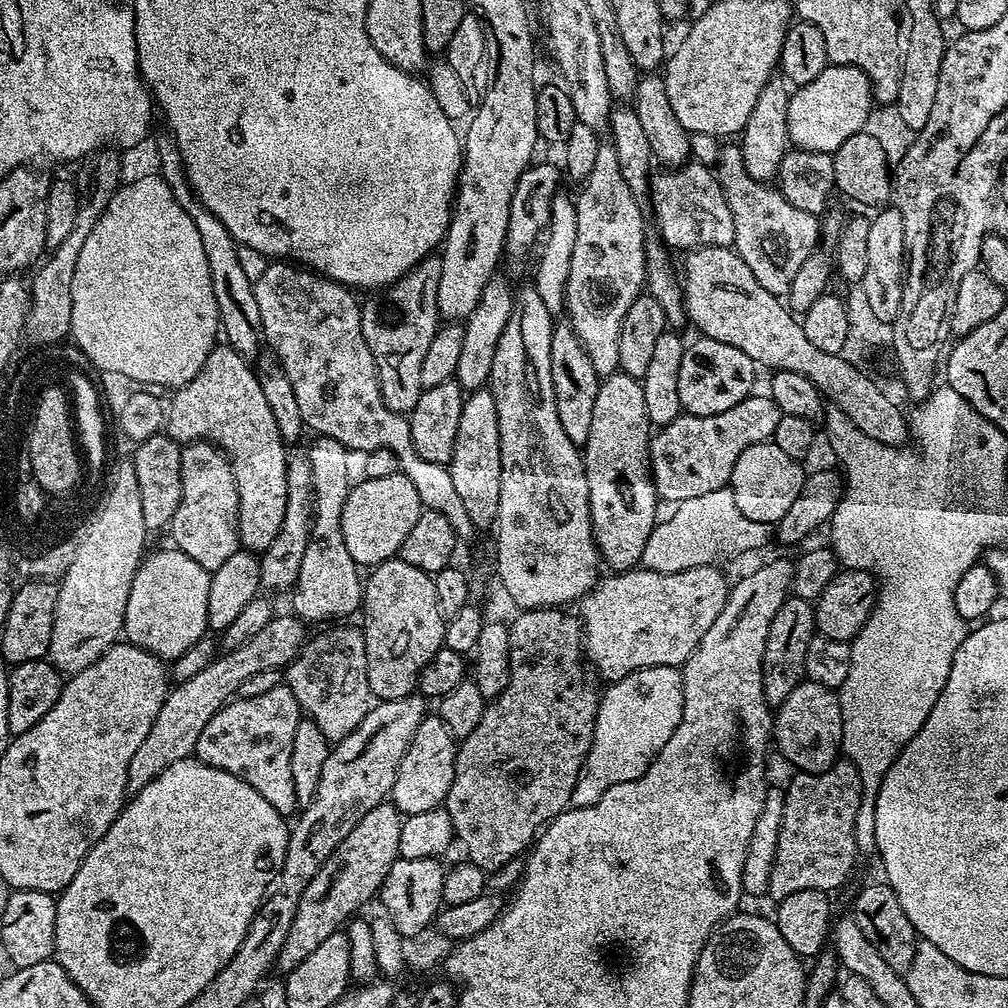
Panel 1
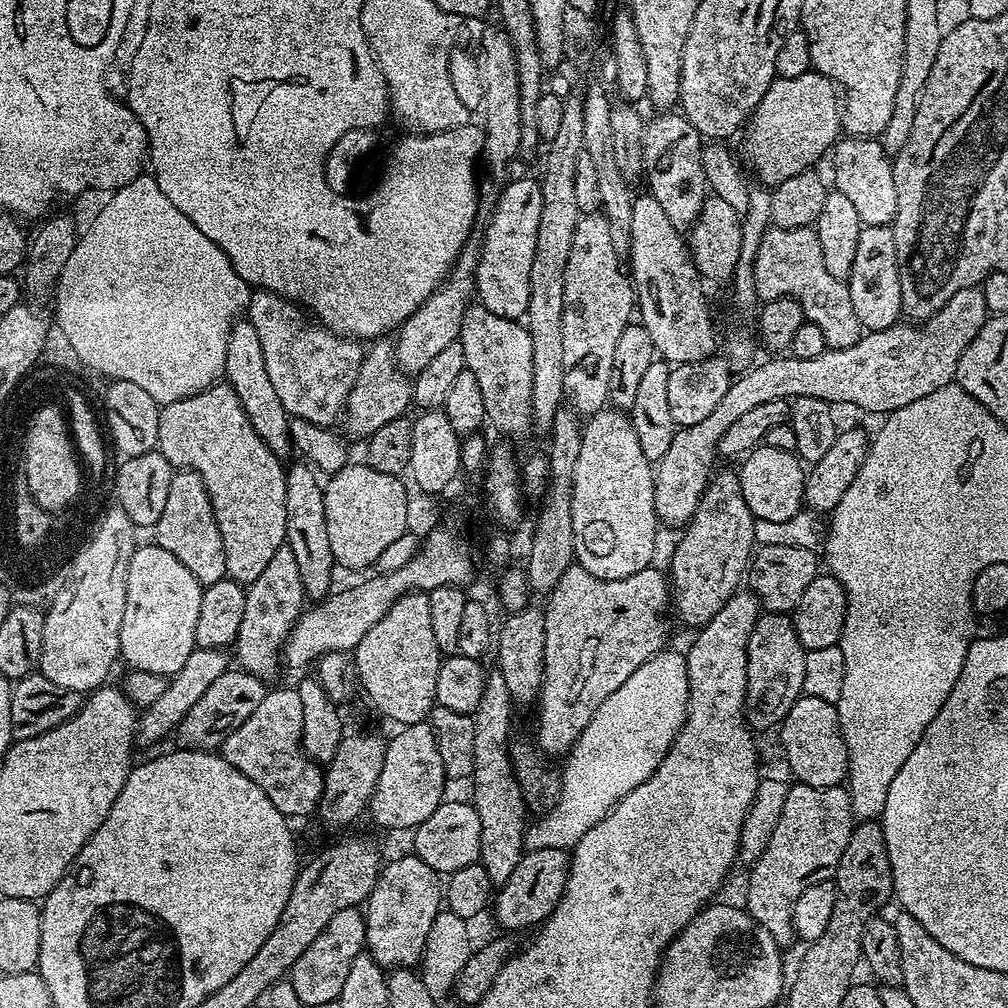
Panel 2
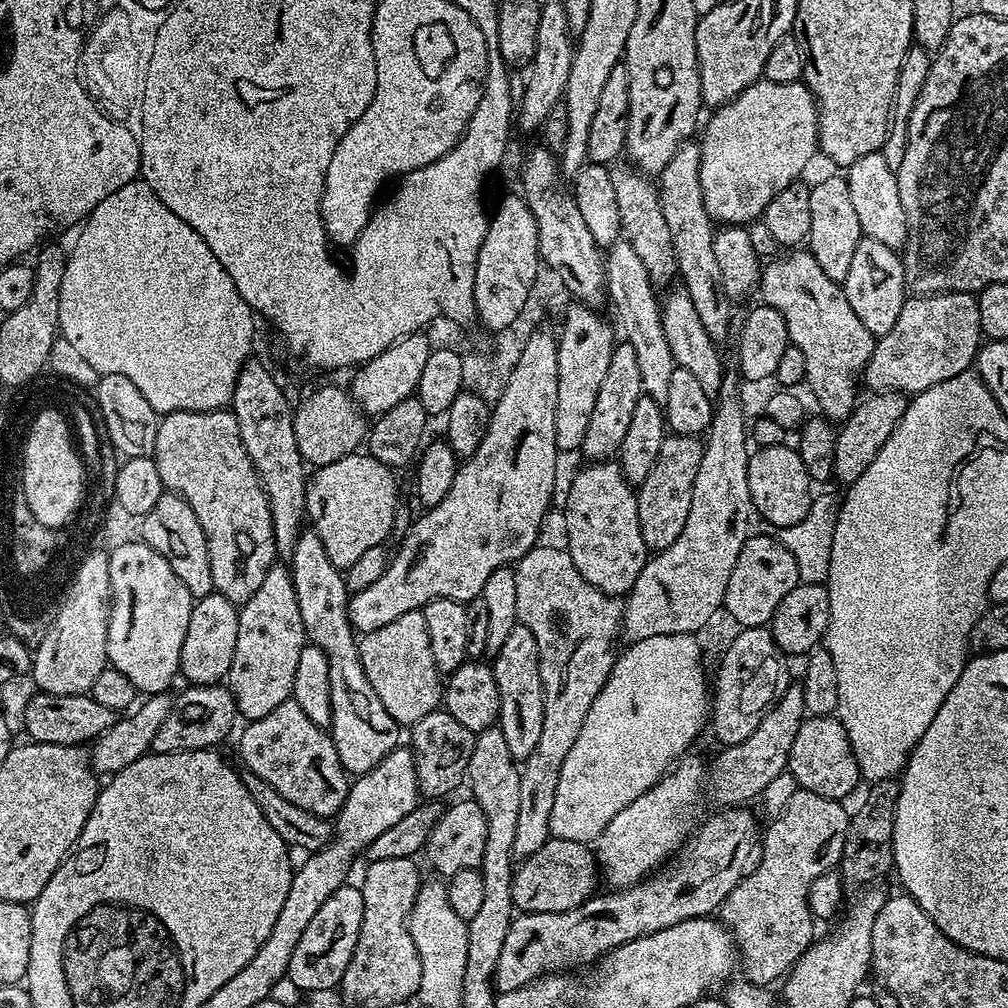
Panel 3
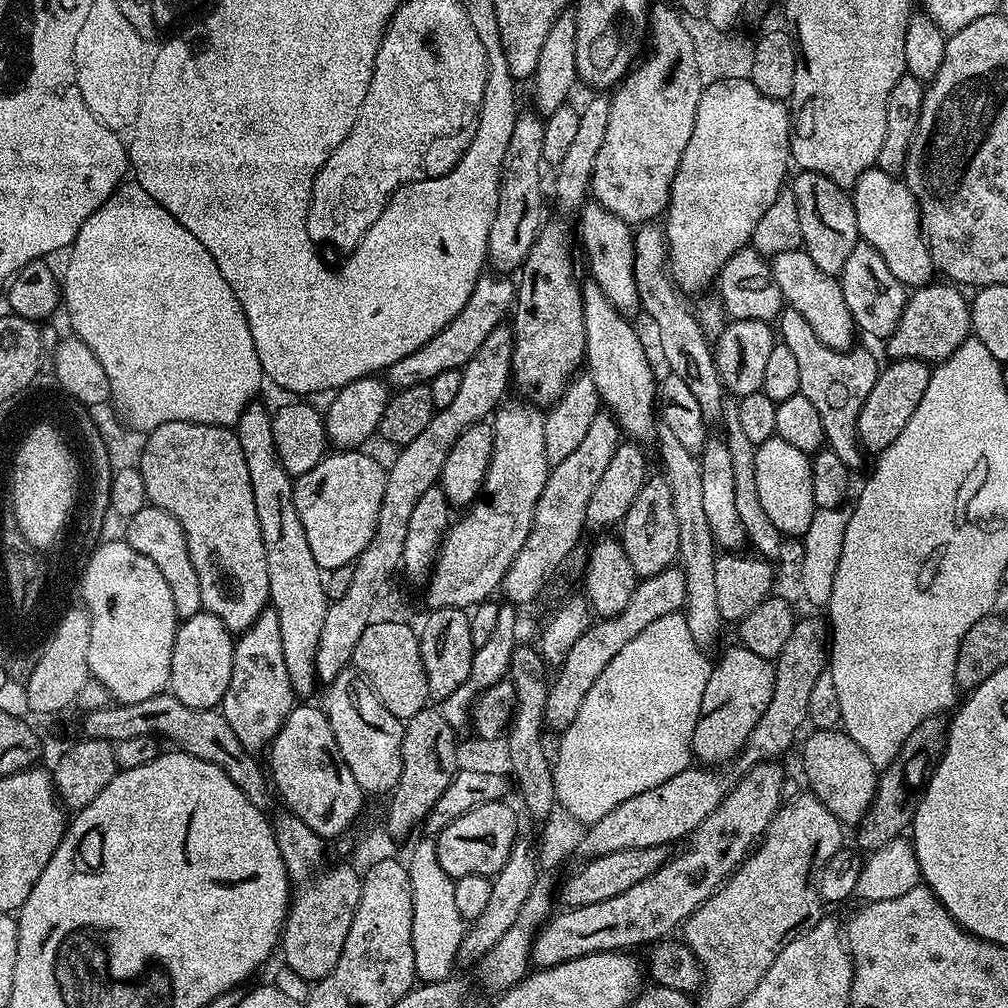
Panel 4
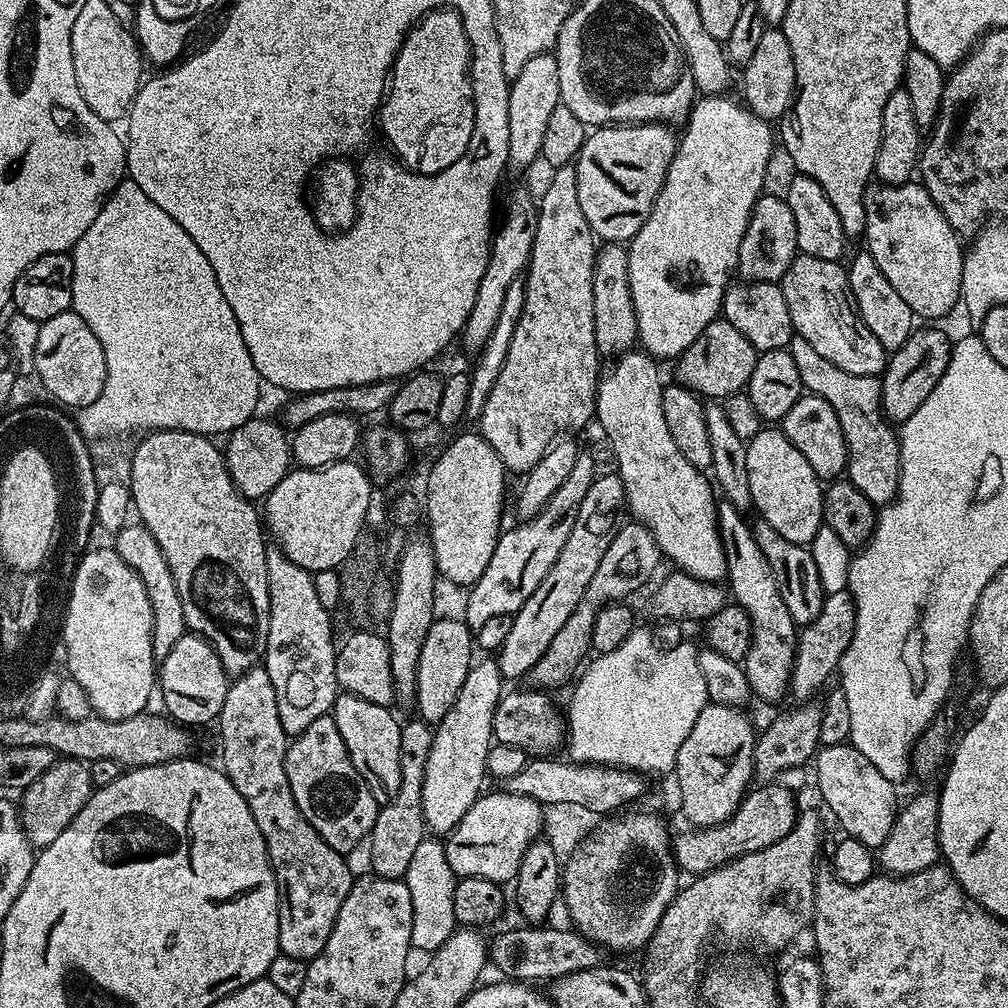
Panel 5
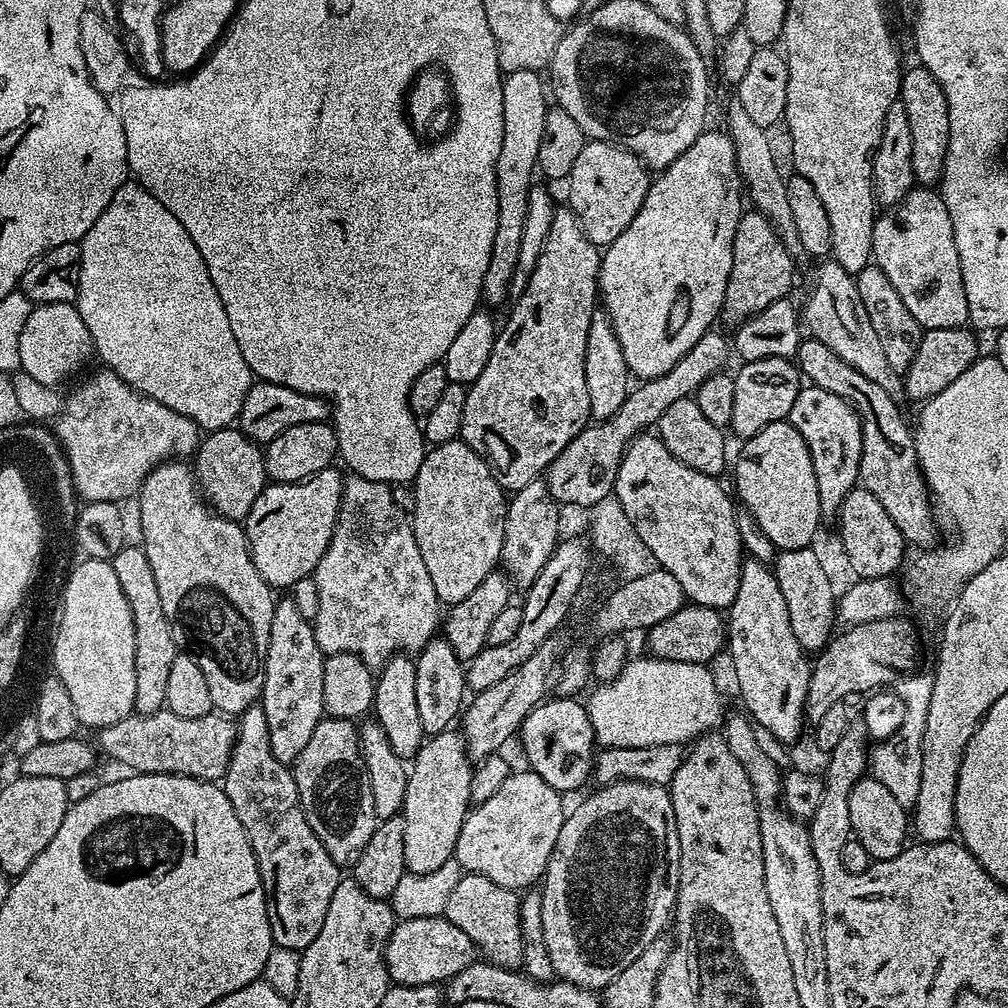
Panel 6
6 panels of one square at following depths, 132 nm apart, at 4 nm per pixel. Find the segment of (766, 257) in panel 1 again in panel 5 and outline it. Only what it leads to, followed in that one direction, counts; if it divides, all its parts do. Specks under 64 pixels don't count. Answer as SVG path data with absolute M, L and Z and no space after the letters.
M799 338L793 339L790 351L805 389L811 395L826 398L826 402L834 408L834 414L838 414L848 451L846 478L855 488L862 490L862 494L866 494L871 504L889 504L896 497L900 481L900 442L893 425L885 420L884 411L880 409L879 379L840 370L833 363L826 362L809 342Z

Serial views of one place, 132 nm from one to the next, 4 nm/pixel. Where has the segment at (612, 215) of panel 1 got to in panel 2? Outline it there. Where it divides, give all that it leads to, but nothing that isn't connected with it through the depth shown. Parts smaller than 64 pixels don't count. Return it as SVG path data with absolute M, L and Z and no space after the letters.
M596 210L581 215L574 230L574 242L570 242L570 258L566 258L566 294L562 294L564 394L581 417L593 416L609 403L610 369L614 363L614 349L622 330L626 330L626 326L633 319L635 304L636 293L632 278L626 271L621 245L612 233L607 217Z

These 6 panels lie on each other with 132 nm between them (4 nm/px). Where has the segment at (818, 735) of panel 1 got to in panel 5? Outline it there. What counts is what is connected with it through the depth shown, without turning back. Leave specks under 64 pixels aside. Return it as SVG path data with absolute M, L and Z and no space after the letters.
M851 742L826 744L814 757L814 788L820 791L826 807L832 811L834 819L840 823L845 837L862 842L870 849L879 850L894 826L898 803L897 785L890 783L882 773L870 763L870 758L862 754Z

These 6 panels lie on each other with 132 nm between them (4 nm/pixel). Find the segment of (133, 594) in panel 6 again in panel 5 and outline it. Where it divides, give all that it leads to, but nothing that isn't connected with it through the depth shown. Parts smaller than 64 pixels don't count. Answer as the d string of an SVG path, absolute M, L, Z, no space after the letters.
M129 522L115 533L114 547L116 553L142 578L146 592L150 594L150 604L154 610L154 630L152 631L152 654L163 658L170 654L170 646L178 642L188 632L186 626L186 613L182 610L182 598L178 596L178 586L174 586L174 574L170 574L170 566L166 564L166 554L162 554L162 546L150 534L145 524Z

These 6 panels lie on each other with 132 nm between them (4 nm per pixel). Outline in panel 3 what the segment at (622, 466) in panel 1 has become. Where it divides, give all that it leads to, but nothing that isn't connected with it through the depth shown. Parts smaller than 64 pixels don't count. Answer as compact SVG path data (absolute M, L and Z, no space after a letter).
M592 462L572 480L564 500L564 528L568 531L566 547L578 574L608 596L627 597L638 582L650 550L642 538L638 522L638 502L633 485L622 474L619 463Z

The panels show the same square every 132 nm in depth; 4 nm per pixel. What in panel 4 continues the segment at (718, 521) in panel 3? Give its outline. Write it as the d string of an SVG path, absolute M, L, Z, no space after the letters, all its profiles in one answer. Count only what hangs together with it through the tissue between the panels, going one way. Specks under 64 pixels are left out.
M679 567L664 568L658 574L645 576L637 583L632 592L630 602L626 602L626 610L622 610L616 616L597 619L589 623L587 630L570 646L566 658L558 666L557 674L548 685L549 709L546 724L549 729L563 730L574 722L578 714L578 706L582 706L586 694L590 694L590 686L598 682L598 674L610 666L610 658L630 642L630 638L638 638L650 622L662 618L671 612L679 612L685 607L686 582L684 573Z

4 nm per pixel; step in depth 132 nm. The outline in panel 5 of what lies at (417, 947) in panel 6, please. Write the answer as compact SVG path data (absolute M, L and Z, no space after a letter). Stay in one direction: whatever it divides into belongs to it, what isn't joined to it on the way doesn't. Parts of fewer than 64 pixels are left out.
M523 926L513 932L504 932L501 936L491 937L490 960L500 972L505 972L512 982L551 982L566 974L578 970L590 970L601 967L601 949L575 930L548 928L549 926Z

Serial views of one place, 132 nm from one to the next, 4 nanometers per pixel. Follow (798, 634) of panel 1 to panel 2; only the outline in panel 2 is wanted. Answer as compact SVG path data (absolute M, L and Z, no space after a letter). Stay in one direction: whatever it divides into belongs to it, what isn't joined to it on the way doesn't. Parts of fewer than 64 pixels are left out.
M765 612L754 622L754 630L748 635L746 658L746 698L744 714L753 729L775 729L784 715L802 695L802 674L806 672L805 649L798 642L794 622L787 612Z

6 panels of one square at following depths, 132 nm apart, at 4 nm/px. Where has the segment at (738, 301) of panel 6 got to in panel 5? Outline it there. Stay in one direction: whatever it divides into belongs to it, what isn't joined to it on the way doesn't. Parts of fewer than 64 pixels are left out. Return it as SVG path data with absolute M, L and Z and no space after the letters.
M761 194L758 198L750 222L746 226L742 246L738 250L738 276L744 282L780 282L792 260L798 255L794 214L790 211L788 201L783 195L768 195Z

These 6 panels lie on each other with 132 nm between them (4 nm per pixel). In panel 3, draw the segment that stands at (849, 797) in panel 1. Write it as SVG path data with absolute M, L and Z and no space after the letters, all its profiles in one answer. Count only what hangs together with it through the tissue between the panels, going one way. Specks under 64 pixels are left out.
M797 787L794 798L786 802L780 815L769 823L772 824L769 828L767 825L762 836L762 843L758 848L756 869L754 864L751 870L745 871L738 886L730 890L730 894L720 905L719 919L736 940L743 975L753 984L775 985L775 980L779 981L788 969L794 967L796 959L813 944L814 917L808 905L810 886L814 878L818 878L818 874L833 871L839 865L841 856L844 855L846 830L850 819L849 809L846 810L844 807L845 805L839 800L822 798L822 794L814 794L810 790Z

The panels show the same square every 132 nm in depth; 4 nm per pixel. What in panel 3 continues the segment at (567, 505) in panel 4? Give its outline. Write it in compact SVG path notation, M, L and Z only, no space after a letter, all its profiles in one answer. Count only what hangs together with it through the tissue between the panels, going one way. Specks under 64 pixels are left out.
M626 342L615 345L610 354L610 366L602 386L598 386L598 399L594 401L594 410L590 413L590 426L586 426L586 438L580 443L579 451L584 452L585 461L608 462L619 453L622 438L626 438L626 429L630 426L634 406L642 395L642 374L638 371L638 358L634 355L634 346Z

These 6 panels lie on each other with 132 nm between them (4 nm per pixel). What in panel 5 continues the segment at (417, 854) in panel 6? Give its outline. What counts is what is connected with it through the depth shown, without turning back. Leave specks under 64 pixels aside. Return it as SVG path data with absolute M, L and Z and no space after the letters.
M480 659L473 663L472 669L466 674L466 682L462 682L462 690L458 690L458 698L454 698L454 706L450 706L446 718L435 725L430 758L424 767L422 814L427 831L440 838L447 837L458 826L458 822L462 822L462 814L474 806L476 797L481 795L485 787L487 752L494 743L494 710L505 691L506 681L495 659Z

